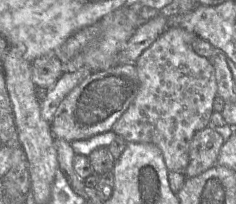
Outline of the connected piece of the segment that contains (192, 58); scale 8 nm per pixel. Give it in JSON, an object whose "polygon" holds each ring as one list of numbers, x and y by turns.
{"polygon":[[168,27,137,59,135,66,140,81,139,90,127,110,113,124,112,130,127,142,151,143,162,152,169,171,183,173,189,161,189,144,194,134,207,127,217,95,214,67,206,57,199,56,190,44,197,36,180,27]]}

